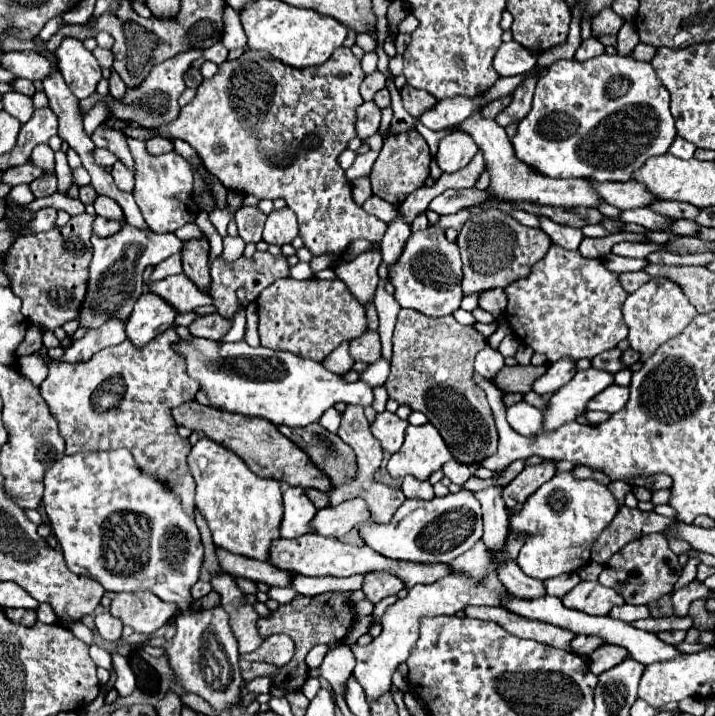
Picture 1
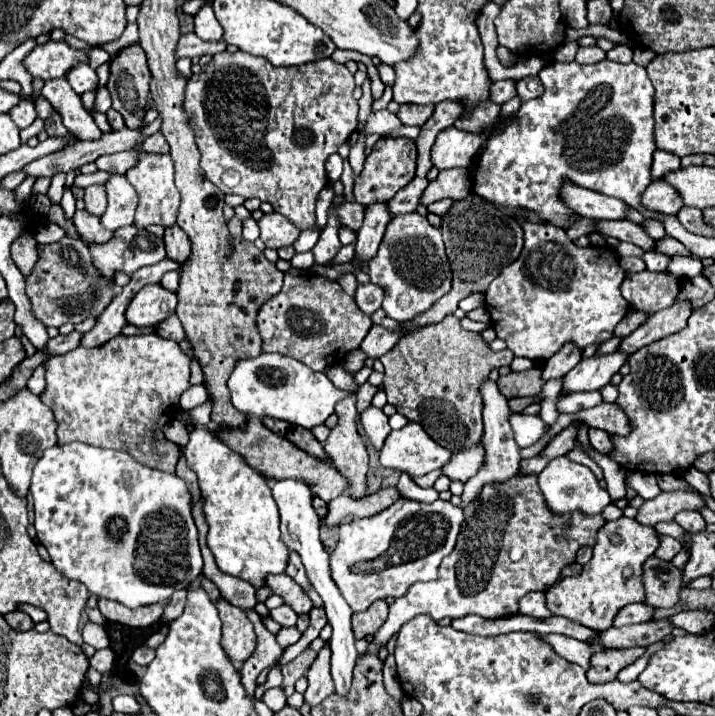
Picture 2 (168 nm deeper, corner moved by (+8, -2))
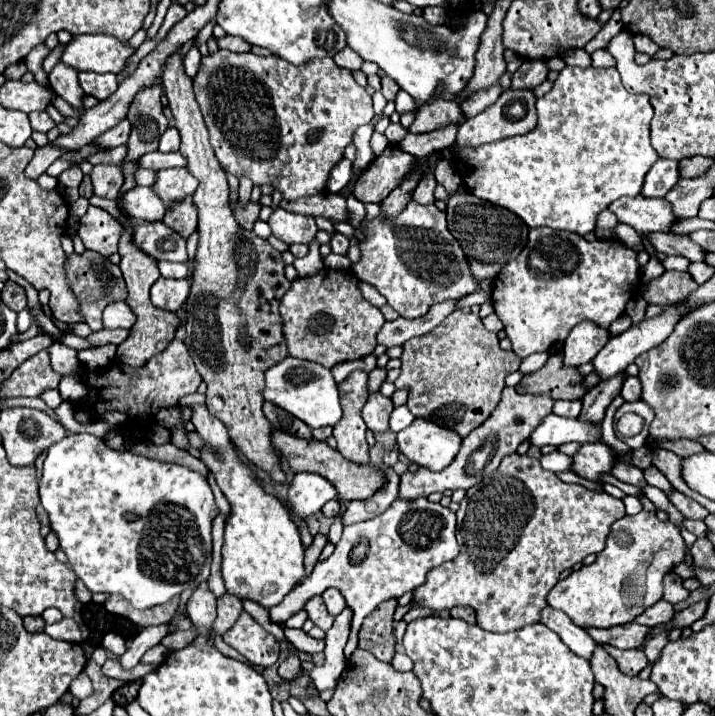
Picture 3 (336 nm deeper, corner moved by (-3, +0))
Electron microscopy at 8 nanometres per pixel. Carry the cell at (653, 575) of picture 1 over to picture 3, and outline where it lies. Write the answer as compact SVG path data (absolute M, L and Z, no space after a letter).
M671 572L671 574L667 574L663 578L663 588L665 588L663 600L671 602L671 604L679 604L679 602L683 602L689 596L689 590L683 588L681 576L677 576L675 572Z

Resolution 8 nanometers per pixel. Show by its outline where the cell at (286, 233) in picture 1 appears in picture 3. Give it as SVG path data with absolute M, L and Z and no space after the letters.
M275 208L269 218L269 226L273 236L281 238L287 244L309 244L317 234L317 226L311 216L293 214L283 208Z

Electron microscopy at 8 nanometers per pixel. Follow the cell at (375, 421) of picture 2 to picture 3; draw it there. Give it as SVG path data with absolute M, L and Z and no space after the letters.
M373 392L367 398L367 404L363 406L363 420L373 432L385 432L387 430L387 418L393 410L391 398L385 398L381 392Z

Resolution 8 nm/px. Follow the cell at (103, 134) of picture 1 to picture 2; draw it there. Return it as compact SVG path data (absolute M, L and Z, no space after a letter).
M64 78L44 82L42 96L54 108L60 108L64 126L74 136L78 136L80 140L98 140L102 136L100 128L94 124L94 118L82 106L80 96L76 92L72 92L72 88L68 88L68 82Z

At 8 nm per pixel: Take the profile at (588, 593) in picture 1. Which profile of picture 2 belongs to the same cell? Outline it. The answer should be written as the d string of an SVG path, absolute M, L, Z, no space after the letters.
M618 518L614 522L606 522L594 546L592 560L584 566L580 576L562 578L558 586L546 592L546 604L554 616L564 616L582 626L588 626L596 632L612 626L612 618L616 612L632 602L644 600L642 588L642 564L648 556L652 556L658 548L658 538L654 528L644 526L632 518Z

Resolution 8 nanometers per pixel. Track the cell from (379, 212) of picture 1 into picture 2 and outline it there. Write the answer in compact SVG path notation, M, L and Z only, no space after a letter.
M344 202L340 208L338 208L338 214L340 214L340 222L342 226L358 232L360 230L360 224L364 220L364 214L366 214L366 206L358 204L358 202Z

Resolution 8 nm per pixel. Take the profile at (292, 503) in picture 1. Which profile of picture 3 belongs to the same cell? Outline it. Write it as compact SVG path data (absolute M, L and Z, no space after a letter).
M297 472L289 486L289 506L301 518L321 510L333 498L337 498L337 490L315 472Z

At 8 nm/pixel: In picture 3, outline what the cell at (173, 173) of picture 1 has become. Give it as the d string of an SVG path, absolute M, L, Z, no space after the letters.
M165 168L157 172L157 182L153 188L163 198L163 202L167 202L167 208L171 208L175 202L193 194L197 186L199 180L189 174L187 168Z

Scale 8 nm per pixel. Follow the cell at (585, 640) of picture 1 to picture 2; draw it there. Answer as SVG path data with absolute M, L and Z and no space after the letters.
M650 620L642 624L608 628L596 638L588 640L594 648L632 648L632 646L650 646L664 640L672 634L672 624L668 620Z

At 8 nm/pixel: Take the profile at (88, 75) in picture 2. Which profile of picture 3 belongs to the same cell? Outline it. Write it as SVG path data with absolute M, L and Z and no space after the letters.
M79 72L79 84L85 90L85 94L97 100L105 100L119 86L115 74L97 74L97 72Z

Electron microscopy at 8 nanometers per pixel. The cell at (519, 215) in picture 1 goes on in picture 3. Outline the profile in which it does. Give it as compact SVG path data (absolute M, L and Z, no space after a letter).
M529 230L529 242L515 260L509 260L493 282L491 302L495 314L503 322L503 328L513 342L513 352L525 358L535 352L545 352L553 342L563 342L573 326L581 320L593 320L601 328L625 312L625 304L639 290L639 264L637 254L619 240L593 240L587 242L579 234L565 230Z

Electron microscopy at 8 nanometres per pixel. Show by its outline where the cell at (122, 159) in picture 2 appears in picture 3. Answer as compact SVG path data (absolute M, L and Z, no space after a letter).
M151 152L145 154L139 160L141 168L149 168L149 170L163 170L163 168L185 168L187 160L181 156L181 152L171 152L171 154L163 154L163 152Z

